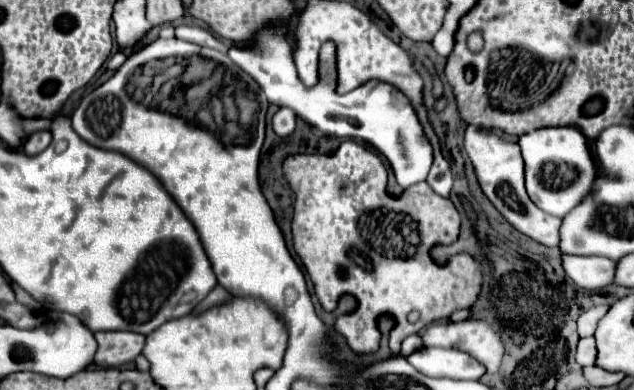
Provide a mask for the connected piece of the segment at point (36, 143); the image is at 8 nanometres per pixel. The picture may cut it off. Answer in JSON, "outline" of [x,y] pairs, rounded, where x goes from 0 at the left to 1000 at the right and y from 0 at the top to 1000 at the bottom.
{"outline":[[[79,336],[50,341],[47,356],[44,356],[41,372],[38,372],[38,392],[41,392],[41,397],[60,397],[60,392],[66,392],[66,387],[79,372],[79,362],[82,362]]]}

